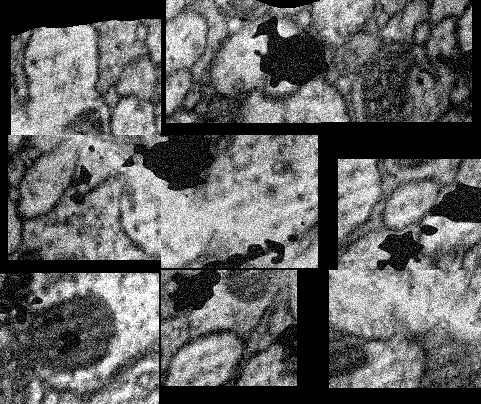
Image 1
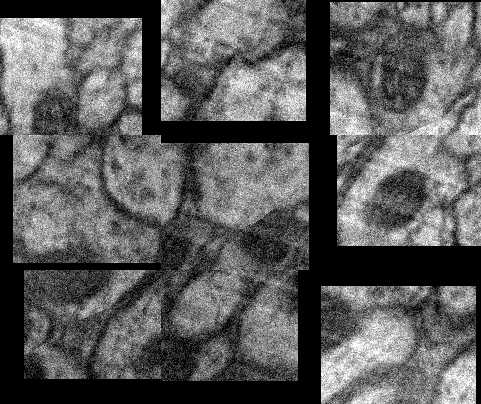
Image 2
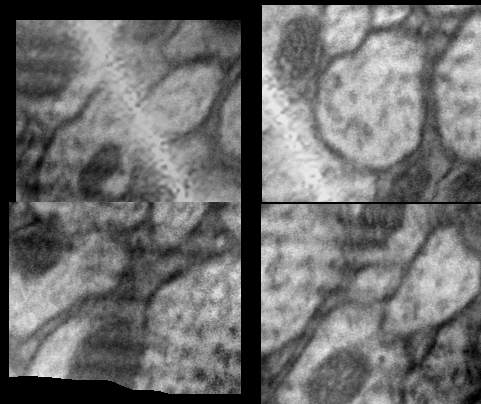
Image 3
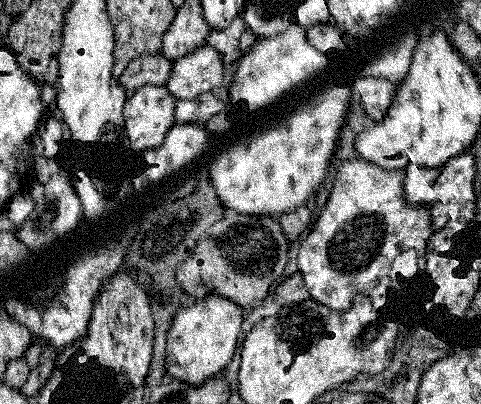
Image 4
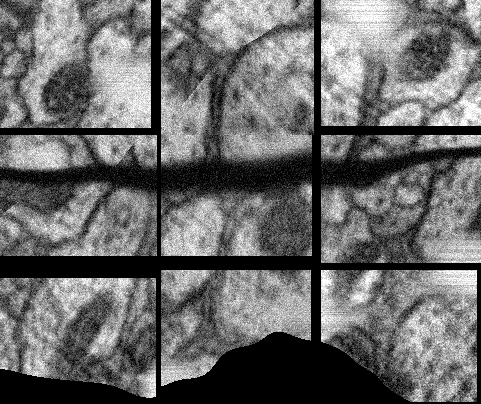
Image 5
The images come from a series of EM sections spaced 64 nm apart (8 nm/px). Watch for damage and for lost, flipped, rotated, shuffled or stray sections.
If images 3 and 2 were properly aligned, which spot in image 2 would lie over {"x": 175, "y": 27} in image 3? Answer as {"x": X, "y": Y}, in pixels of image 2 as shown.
{"x": 205, "y": 267}

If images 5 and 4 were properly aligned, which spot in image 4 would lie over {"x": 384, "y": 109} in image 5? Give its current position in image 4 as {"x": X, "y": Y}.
{"x": 359, "y": 129}

